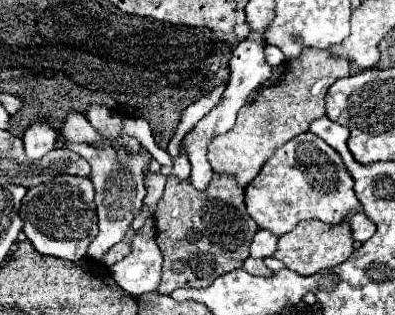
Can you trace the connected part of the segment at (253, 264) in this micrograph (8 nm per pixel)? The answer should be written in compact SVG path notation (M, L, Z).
M247 257L243 261L243 269L247 273L251 273L251 275L271 275L271 271L263 265L263 261L261 259L253 259L253 257Z

